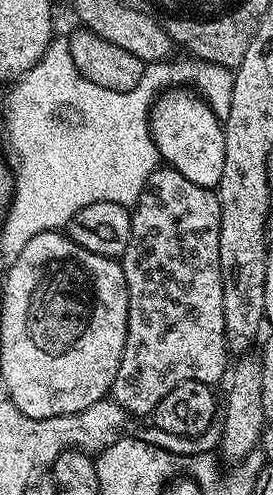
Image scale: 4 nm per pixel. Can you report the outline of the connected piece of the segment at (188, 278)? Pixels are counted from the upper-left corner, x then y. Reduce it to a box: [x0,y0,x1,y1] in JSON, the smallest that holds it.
[109,167,228,419]

